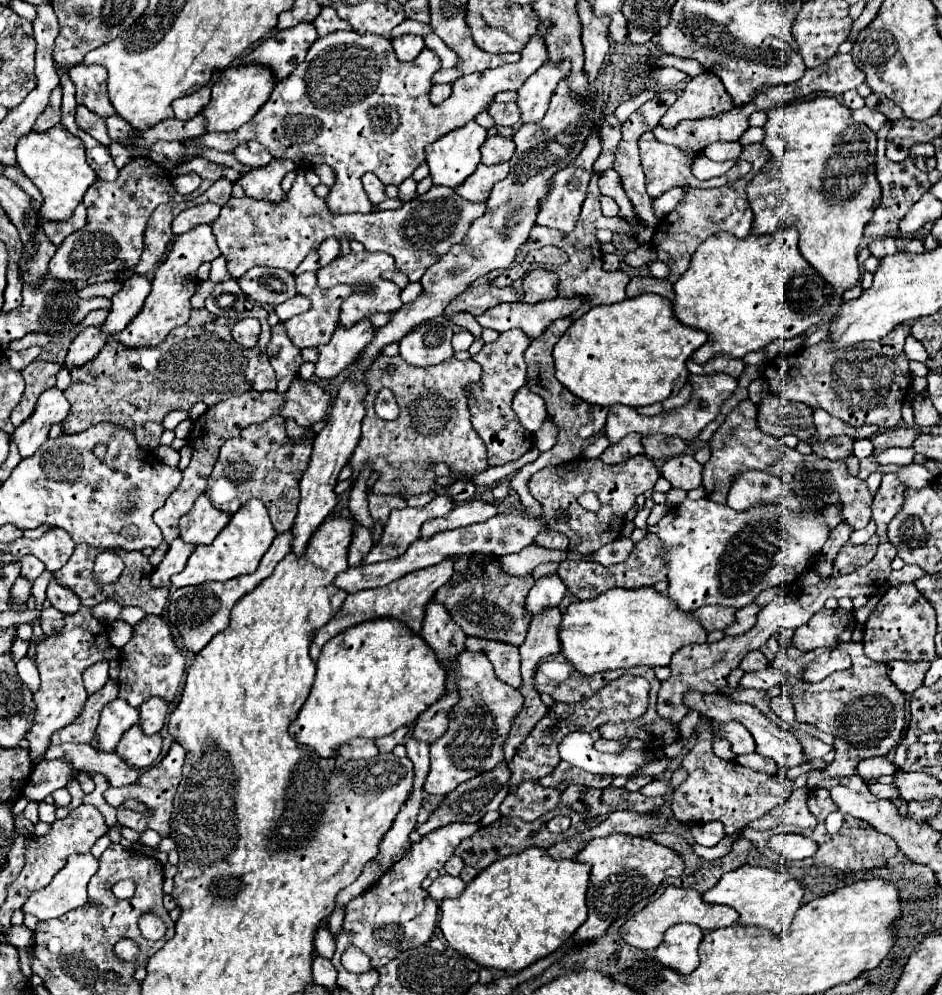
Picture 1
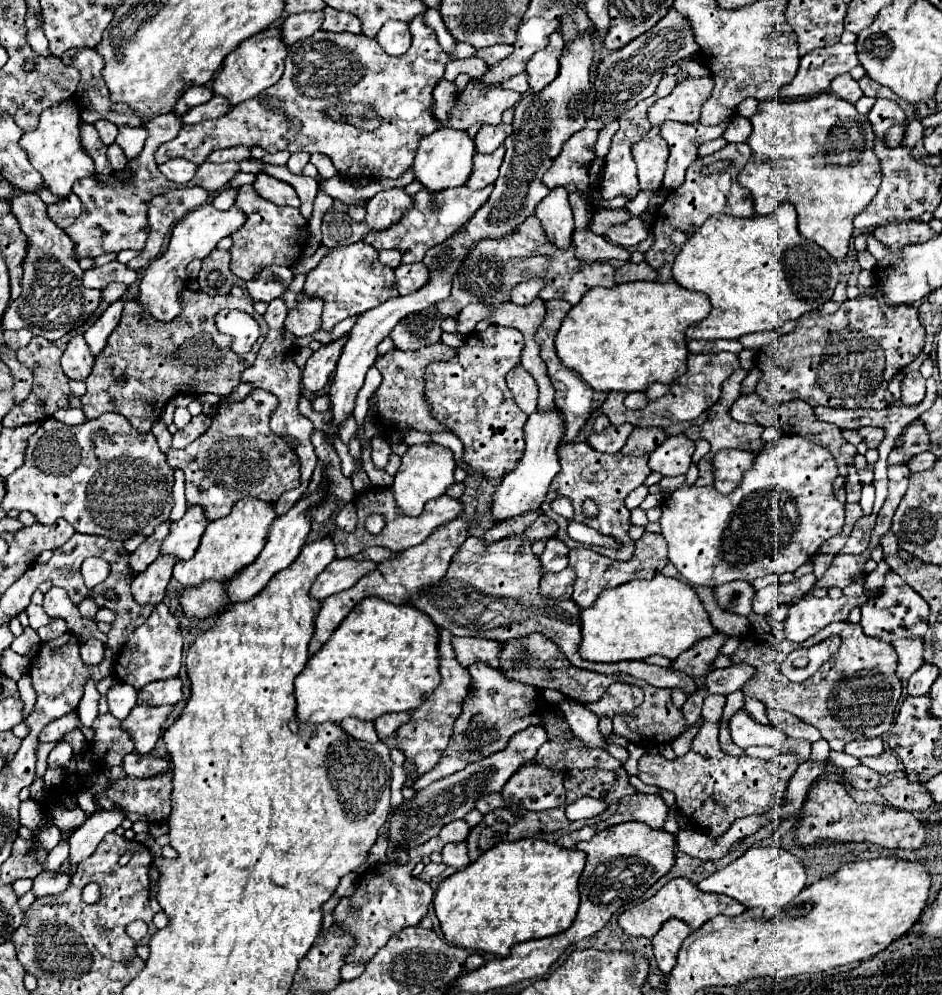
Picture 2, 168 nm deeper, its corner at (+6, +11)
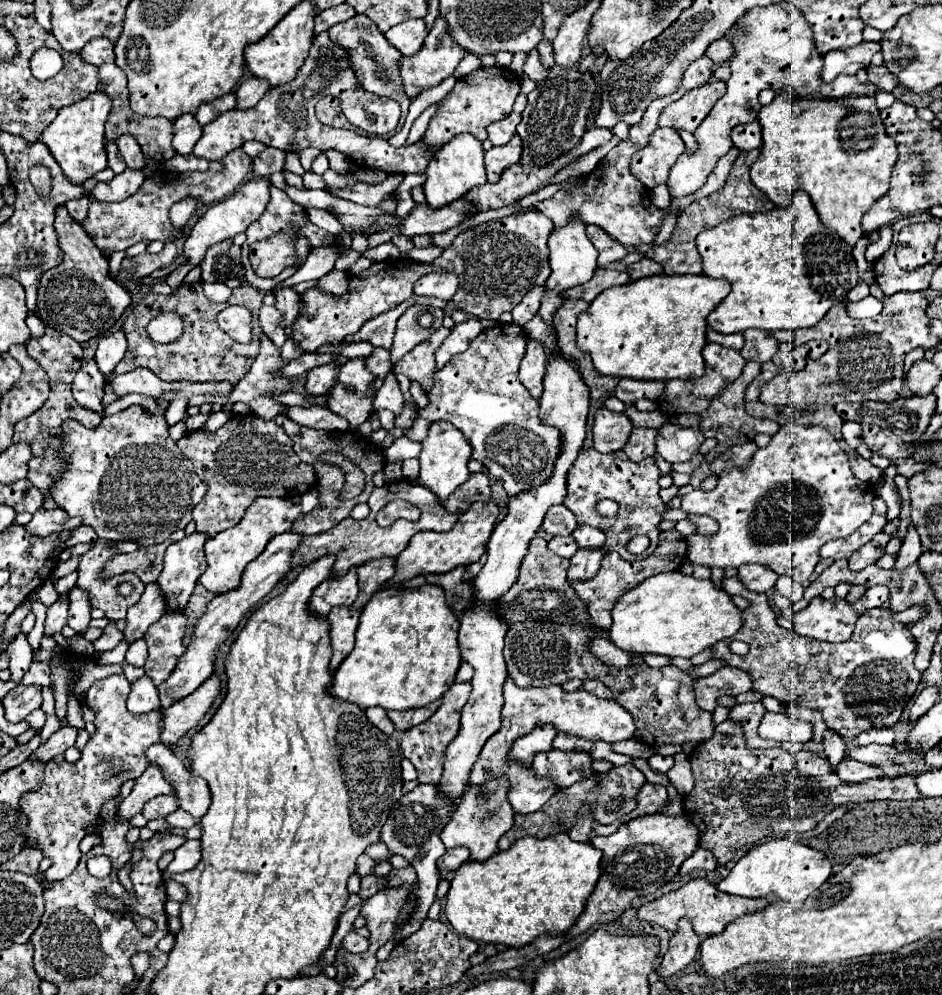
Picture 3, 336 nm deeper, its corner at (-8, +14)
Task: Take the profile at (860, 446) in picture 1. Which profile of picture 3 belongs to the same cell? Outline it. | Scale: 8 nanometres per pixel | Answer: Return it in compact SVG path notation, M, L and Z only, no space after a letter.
M844 423L844 427L842 427L842 437L844 437L844 441L846 441L852 449L856 449L860 443L864 443L864 439L862 439L862 425Z

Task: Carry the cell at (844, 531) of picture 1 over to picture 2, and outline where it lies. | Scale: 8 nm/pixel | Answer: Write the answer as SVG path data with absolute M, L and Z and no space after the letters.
M846 504L846 524L844 524L844 530L842 530L840 534L842 534L842 536L848 536L860 516L862 516L860 504Z

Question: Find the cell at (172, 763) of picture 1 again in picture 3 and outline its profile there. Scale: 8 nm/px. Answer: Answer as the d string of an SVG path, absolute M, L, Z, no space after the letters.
M158 795L152 801L148 801L142 809L142 815L150 821L150 819L158 819L158 817L166 817L172 811L176 811L180 807L178 797L176 795Z

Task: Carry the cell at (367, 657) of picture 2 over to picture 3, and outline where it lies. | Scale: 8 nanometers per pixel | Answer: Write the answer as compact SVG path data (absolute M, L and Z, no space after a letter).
M424 585L418 589L396 587L396 589L382 589L374 593L362 611L356 629L356 645L352 653L334 671L328 693L334 699L358 705L360 709L378 705L386 711L416 709L440 699L446 693L446 689L450 689L450 685L454 683L456 671L462 663L458 637L456 637L458 627L460 621L452 617L452 611L444 601L444 591L436 589L436 585Z

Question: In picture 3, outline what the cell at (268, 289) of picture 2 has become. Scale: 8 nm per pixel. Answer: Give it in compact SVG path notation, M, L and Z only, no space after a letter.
M278 287L278 289L274 289L274 295L276 295L276 309L280 309L286 315L284 327L292 325L296 313L298 313L300 295L294 291L294 287Z

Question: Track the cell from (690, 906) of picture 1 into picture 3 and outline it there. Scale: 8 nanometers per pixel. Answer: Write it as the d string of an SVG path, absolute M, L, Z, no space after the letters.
M698 877L698 879L690 879L680 889L670 891L668 895L642 905L638 909L638 919L648 921L648 923L656 923L656 925L664 927L666 931L674 933L674 925L678 923L678 919L686 917L694 925L694 931L700 937L708 937L708 935L718 935L732 921L736 921L736 919L740 919L740 917L744 917L748 913L758 913L768 905L770 905L770 901L766 897L762 897L762 899L746 899L746 897L738 897L738 895L726 895L726 893L718 891L706 879Z

